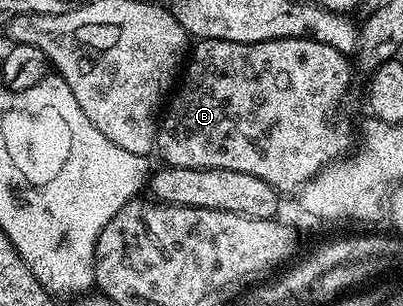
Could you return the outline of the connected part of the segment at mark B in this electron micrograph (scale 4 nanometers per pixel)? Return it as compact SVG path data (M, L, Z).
M212 38L196 41L193 46L193 53L178 79L177 89L170 95L169 101L162 111L154 149L157 154L164 158L162 161L169 166L176 166L177 168L221 168L229 172L249 172L249 176L257 176L261 180L265 180L265 184L269 184L277 192L284 192L283 190L295 192L299 186L305 184L331 162L343 158L352 149L351 122L347 119L348 111L345 108L337 108L337 104L345 104L339 99L339 94L345 92L343 88L353 86L351 70L353 72L353 66L348 55L337 52L337 48L333 48L329 44L321 44L308 38L274 38L268 42L230 42L229 40L213 40Z

